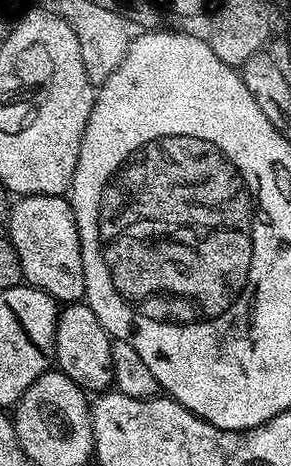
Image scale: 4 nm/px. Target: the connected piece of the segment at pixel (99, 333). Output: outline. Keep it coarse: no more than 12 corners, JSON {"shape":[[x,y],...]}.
{"shape":[[87,302],[56,317],[55,367],[88,394],[113,387],[113,339]]}

